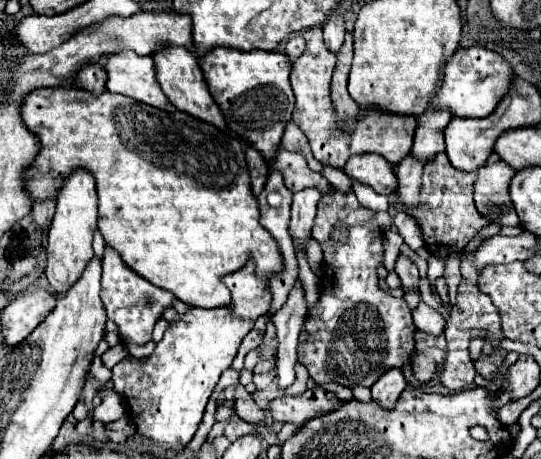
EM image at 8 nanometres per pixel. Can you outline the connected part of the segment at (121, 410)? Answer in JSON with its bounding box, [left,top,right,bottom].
[91,391,127,423]

